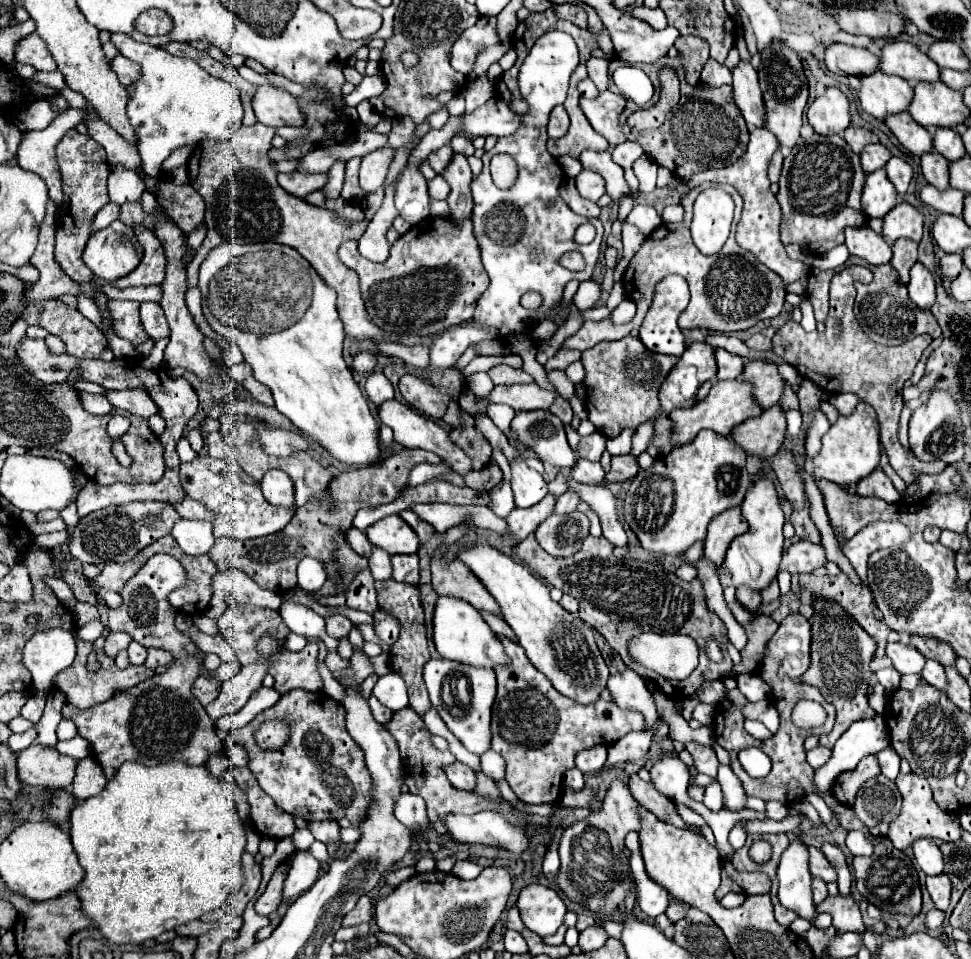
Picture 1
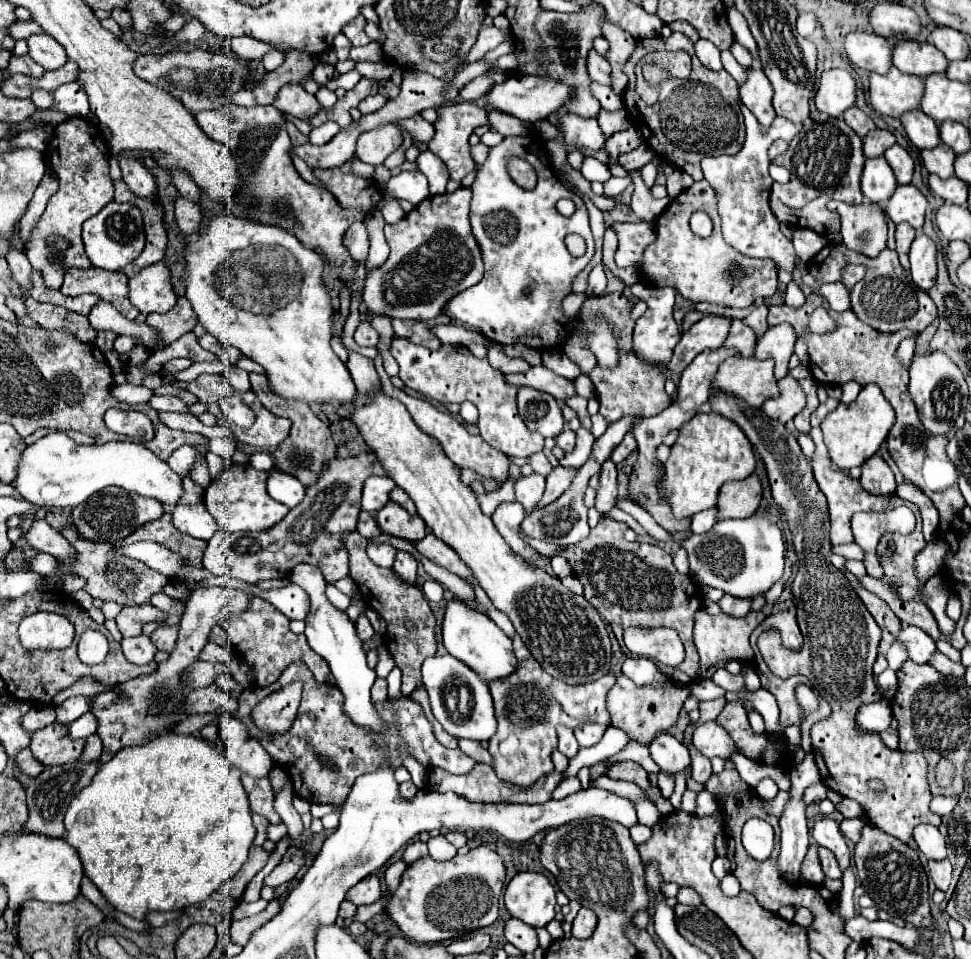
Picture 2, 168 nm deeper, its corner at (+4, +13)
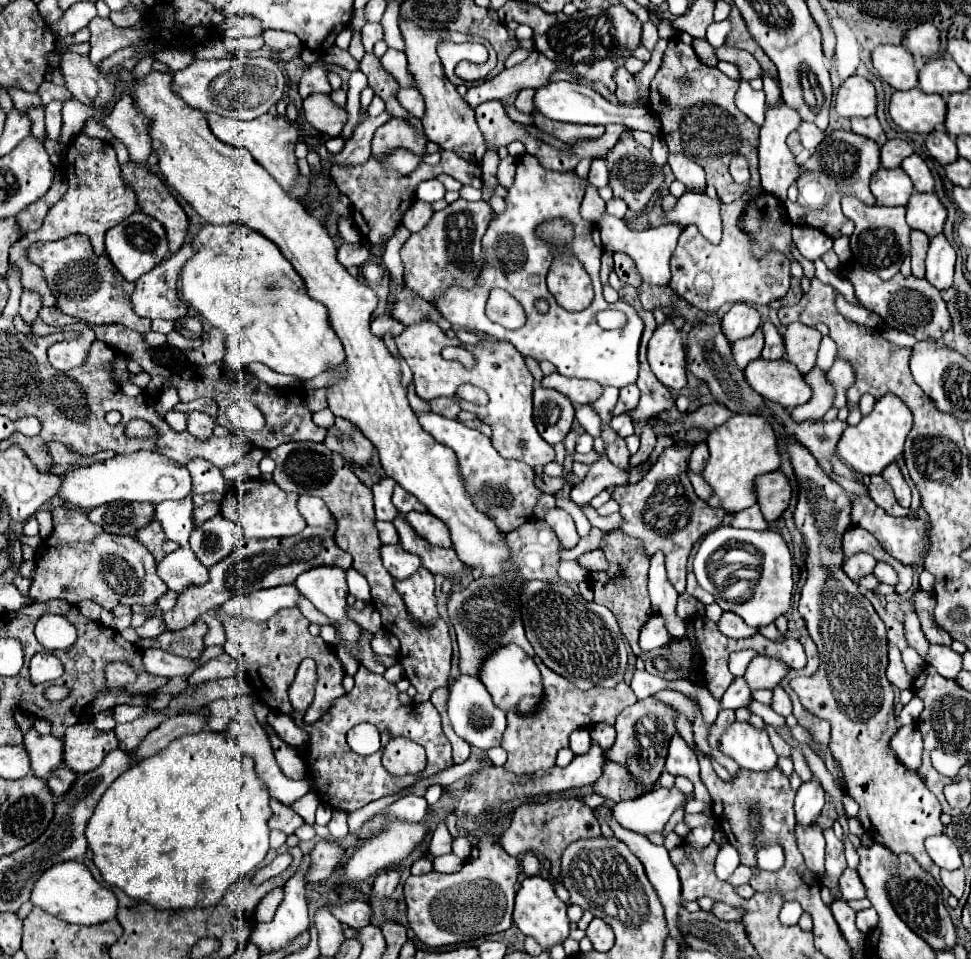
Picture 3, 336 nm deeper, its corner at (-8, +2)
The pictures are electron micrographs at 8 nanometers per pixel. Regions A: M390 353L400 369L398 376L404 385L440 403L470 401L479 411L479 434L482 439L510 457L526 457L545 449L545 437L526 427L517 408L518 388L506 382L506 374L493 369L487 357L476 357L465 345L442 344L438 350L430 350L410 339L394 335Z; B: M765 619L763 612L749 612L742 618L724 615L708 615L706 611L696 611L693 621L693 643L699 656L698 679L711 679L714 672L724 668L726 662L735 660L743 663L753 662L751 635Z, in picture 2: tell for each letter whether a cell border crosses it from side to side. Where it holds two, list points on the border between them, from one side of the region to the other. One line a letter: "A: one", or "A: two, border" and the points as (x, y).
A: one
B: one

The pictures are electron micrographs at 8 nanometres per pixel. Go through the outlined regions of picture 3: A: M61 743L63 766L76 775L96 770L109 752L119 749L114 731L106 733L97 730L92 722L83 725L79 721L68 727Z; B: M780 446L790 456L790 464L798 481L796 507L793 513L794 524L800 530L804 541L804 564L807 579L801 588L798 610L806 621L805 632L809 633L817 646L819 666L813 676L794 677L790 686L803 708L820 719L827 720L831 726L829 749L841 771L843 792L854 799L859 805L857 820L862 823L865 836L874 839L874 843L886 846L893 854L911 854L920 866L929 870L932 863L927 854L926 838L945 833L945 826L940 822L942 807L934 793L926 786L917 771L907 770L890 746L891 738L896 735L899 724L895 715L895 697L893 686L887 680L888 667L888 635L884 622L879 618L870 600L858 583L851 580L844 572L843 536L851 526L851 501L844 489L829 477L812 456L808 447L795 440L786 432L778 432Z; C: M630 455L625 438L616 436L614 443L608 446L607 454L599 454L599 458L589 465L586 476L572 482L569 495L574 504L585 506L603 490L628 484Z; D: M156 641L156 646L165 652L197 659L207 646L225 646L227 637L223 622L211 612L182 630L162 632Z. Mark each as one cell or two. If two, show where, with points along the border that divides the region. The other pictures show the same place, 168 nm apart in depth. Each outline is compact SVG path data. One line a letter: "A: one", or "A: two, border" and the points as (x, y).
A: one
B: one
C: two, border (607, 454), (606, 456), (617, 467), (628, 471)
D: two, border (201, 620), (207, 626), (207, 630), (202, 638), (205, 646)

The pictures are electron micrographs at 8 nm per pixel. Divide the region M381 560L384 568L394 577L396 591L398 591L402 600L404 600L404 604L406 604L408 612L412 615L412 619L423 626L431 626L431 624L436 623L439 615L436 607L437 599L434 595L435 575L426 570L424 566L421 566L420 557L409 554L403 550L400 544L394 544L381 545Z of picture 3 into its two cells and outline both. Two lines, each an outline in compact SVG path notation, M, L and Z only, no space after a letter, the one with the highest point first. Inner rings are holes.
M400 544L381 545L381 560L395 580L409 578L421 566L420 557L409 554Z
M419 566L409 578L394 583L412 619L423 626L431 626L439 618L434 576L424 566Z

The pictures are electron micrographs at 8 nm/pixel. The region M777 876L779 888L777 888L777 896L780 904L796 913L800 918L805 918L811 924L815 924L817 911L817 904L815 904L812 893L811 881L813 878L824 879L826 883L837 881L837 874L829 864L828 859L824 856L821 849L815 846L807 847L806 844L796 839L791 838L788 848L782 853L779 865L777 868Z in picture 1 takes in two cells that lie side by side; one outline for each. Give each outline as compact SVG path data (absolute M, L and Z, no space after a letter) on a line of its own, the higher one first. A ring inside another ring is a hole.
M796 837L791 838L788 848L782 853L777 876L780 904L814 925L819 912L812 893L809 851L807 845Z
M809 846L809 870L813 878L824 879L826 883L837 881L837 874L821 849Z

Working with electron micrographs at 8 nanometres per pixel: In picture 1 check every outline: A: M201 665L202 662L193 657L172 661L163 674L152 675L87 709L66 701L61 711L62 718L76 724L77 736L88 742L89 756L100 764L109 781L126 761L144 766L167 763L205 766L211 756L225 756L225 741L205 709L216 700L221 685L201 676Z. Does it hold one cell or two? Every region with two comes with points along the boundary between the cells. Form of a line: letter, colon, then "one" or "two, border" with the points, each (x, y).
A: two, border (199, 674), (192, 683), (190, 690), (191, 694), (204, 707)

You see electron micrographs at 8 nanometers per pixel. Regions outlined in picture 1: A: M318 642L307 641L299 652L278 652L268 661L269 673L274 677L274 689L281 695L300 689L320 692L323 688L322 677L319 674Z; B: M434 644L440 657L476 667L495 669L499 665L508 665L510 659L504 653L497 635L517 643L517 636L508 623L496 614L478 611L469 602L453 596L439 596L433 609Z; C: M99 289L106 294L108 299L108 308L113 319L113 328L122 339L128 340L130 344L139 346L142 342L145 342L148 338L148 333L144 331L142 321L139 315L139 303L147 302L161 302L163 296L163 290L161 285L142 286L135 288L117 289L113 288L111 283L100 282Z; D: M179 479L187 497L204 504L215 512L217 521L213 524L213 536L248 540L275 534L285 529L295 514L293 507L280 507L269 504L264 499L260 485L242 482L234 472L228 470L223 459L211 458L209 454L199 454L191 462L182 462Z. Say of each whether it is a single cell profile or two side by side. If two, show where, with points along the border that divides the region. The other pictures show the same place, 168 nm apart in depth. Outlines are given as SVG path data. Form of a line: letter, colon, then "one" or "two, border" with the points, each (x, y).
A: one
B: two, border (481, 612), (481, 617), (497, 634)
C: two, border (109, 299), (122, 298), (135, 300), (138, 303)
D: one

